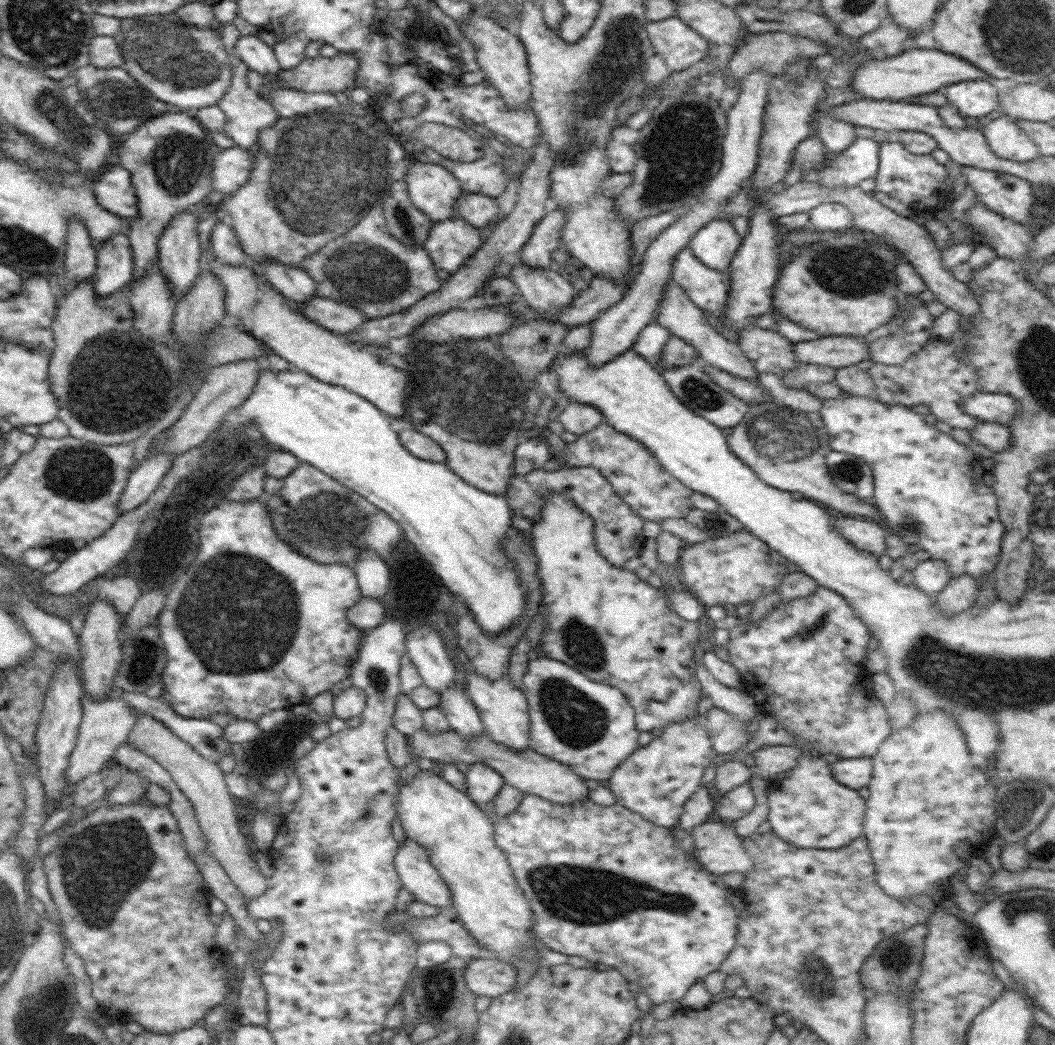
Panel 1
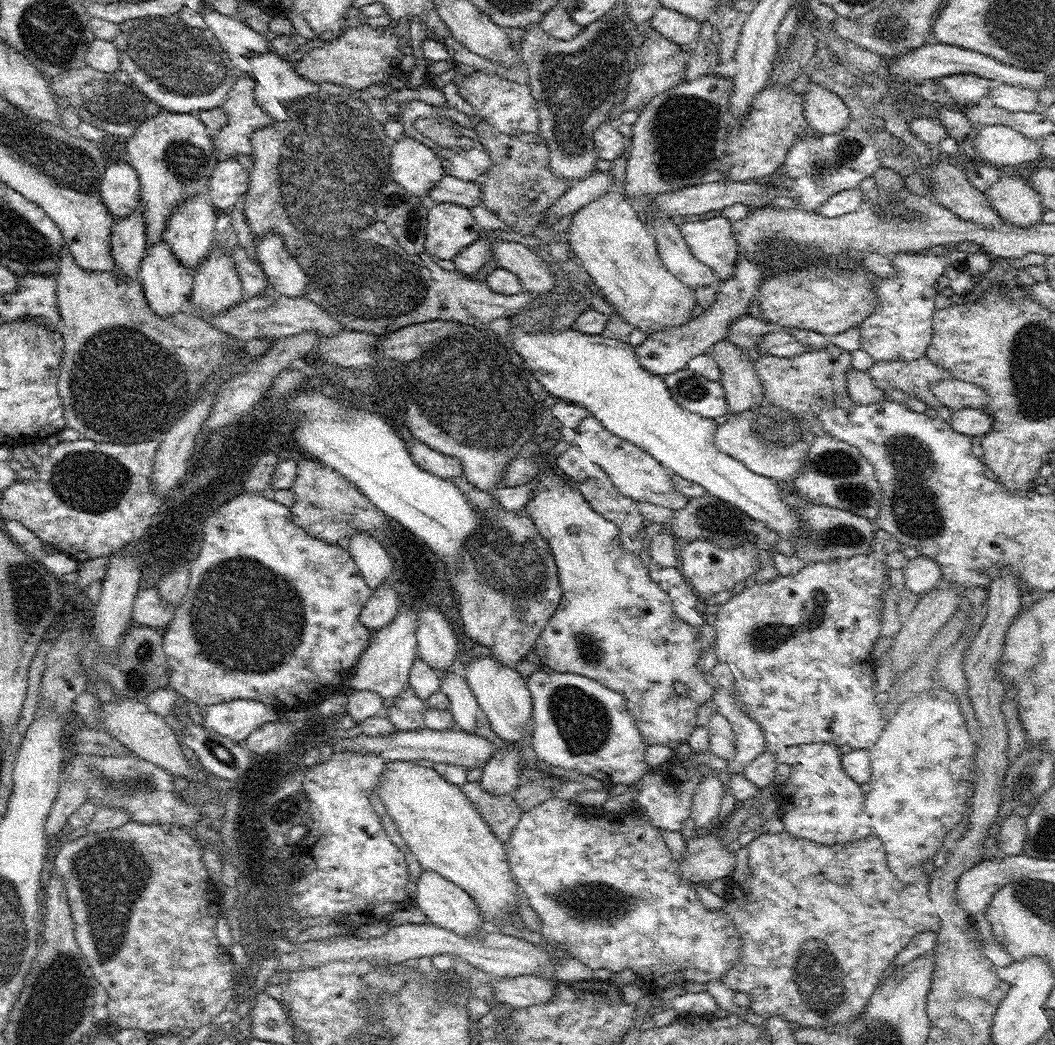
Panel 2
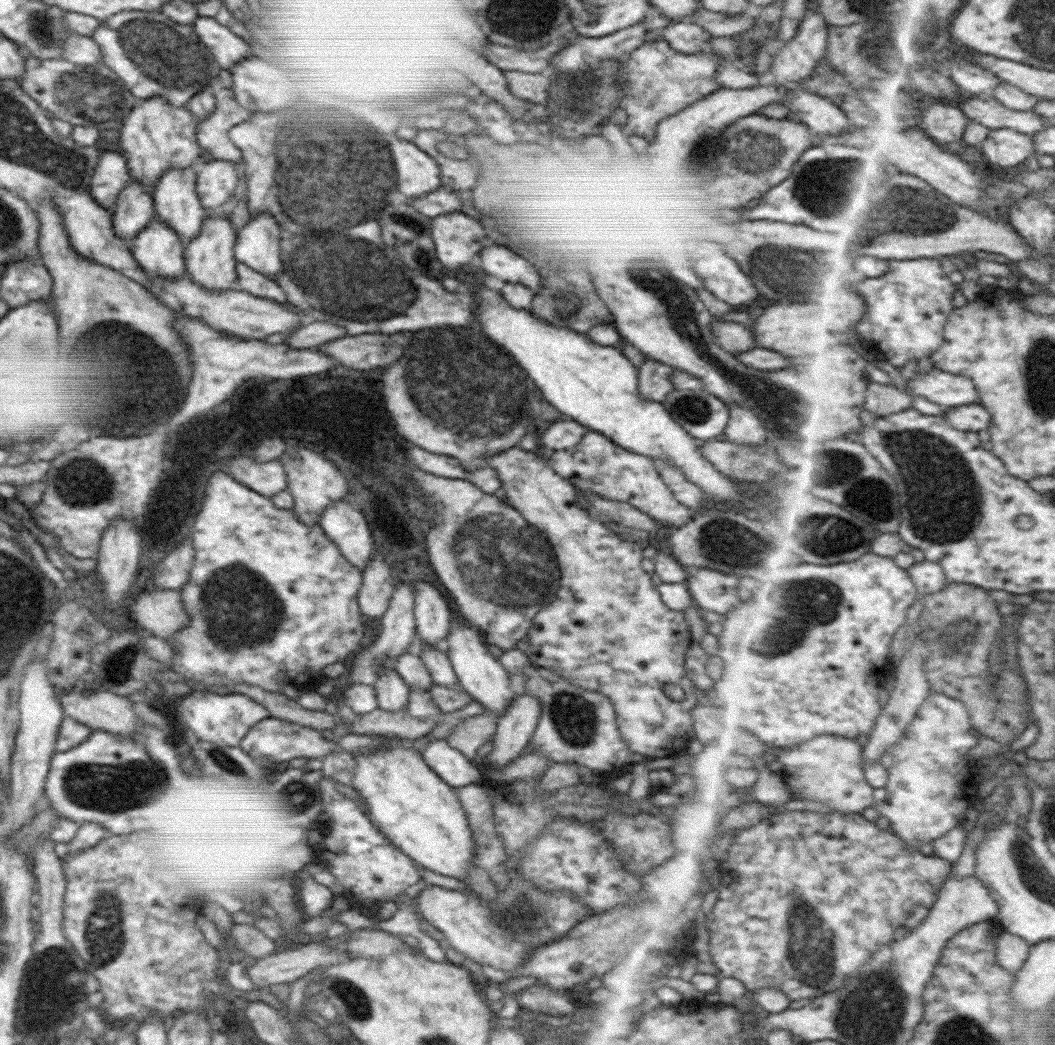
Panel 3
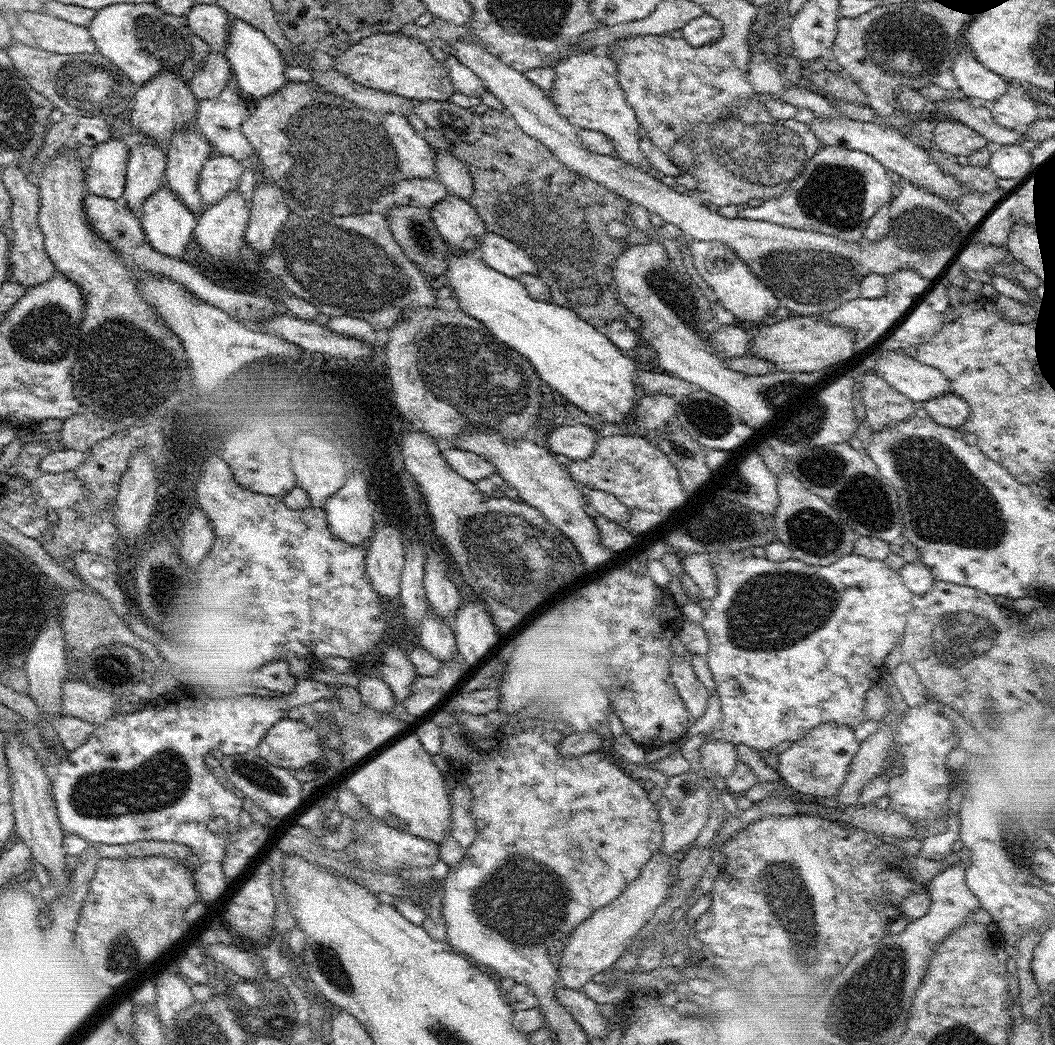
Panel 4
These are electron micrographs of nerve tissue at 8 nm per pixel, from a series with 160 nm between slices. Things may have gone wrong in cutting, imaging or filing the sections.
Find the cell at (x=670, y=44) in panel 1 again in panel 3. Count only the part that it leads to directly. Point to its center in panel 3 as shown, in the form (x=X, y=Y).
(x=686, y=37)

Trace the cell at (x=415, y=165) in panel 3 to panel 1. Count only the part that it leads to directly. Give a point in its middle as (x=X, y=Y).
(x=432, y=190)

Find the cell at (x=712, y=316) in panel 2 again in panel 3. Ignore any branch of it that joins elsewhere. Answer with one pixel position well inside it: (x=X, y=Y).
(x=655, y=382)

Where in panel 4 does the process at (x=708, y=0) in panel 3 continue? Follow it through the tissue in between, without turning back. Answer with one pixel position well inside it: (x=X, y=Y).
(x=678, y=90)

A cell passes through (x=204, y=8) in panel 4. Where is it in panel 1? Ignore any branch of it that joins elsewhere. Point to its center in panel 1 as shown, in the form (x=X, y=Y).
(x=257, y=55)

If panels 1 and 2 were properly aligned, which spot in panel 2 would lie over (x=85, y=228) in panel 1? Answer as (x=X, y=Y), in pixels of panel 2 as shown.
(x=91, y=236)

